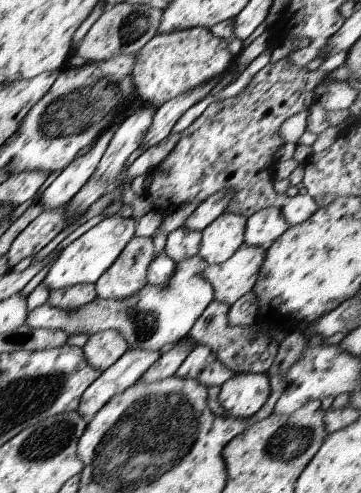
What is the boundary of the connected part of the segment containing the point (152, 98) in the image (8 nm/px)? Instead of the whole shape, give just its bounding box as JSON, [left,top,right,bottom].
[132,27,235,108]

